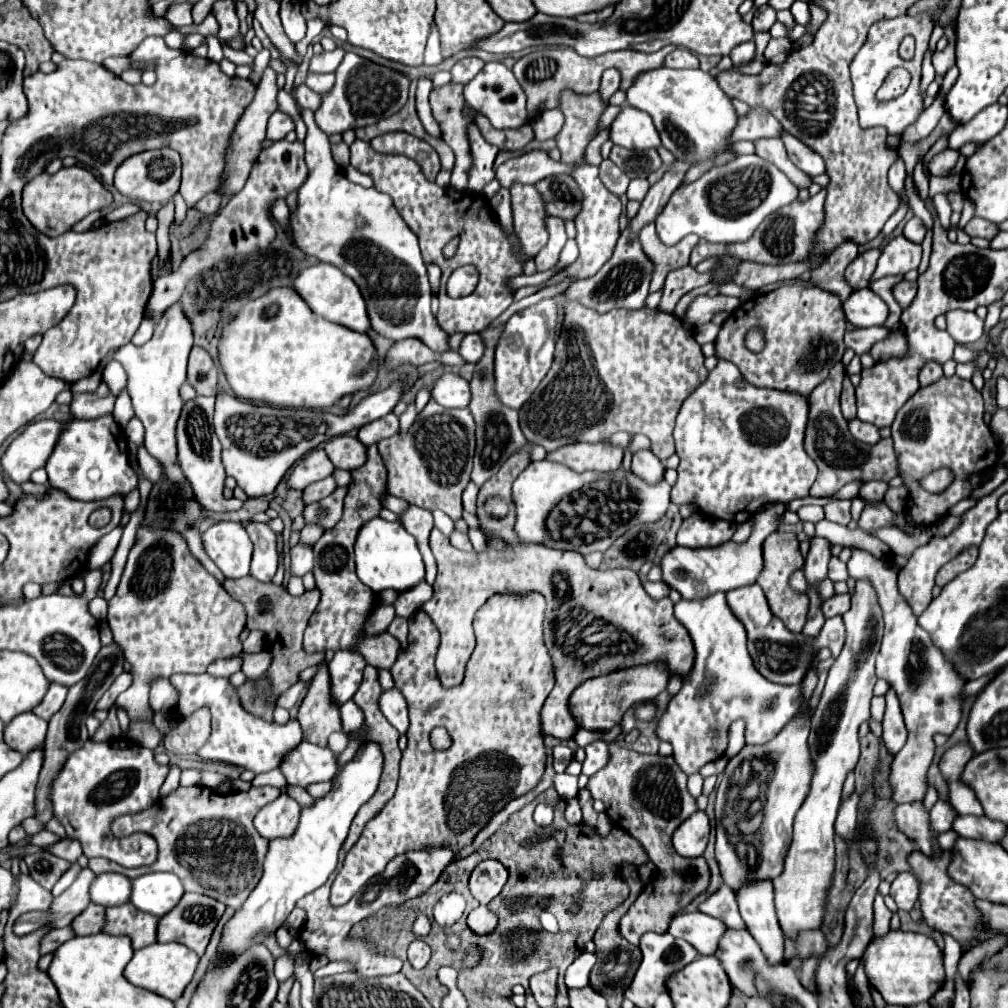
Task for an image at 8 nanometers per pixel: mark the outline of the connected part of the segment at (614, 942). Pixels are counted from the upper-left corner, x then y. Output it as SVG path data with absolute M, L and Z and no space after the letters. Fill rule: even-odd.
M623 864L623 868L621 868L621 878L629 884L631 894L629 894L629 898L627 898L619 908L611 910L611 912L605 916L605 920L601 922L601 926L597 928L595 938L593 938L593 942L595 942L595 946L597 946L597 950L595 950L595 954L597 954L597 964L595 964L593 970L591 970L589 984L591 984L591 988L595 988L595 990L599 990L599 992L603 992L603 988L605 988L605 986L611 986L611 984L619 984L619 986L627 988L627 984L633 980L633 976L635 976L635 972L637 972L637 968L639 968L639 964L641 964L641 950L639 950L637 946L629 944L629 942L619 934L619 920L621 920L621 916L629 910L629 906L635 902L635 898L641 894L643 884L641 884L641 880L635 876L635 866L633 866L633 864Z

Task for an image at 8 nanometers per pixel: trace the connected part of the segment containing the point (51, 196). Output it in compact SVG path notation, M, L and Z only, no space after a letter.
M63 166L55 174L41 172L29 184L23 188L21 194L23 200L23 214L27 220L45 236L59 236L67 230L71 230L79 220L83 220L93 210L101 210L113 202L111 192L85 168L81 166Z

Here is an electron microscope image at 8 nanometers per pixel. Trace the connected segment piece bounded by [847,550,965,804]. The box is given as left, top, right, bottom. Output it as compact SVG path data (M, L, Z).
M853 550L853 556L847 562L847 572L851 578L871 578L871 584L877 590L879 604L885 616L885 634L877 656L877 678L887 680L891 686L899 686L897 698L901 702L908 731L906 744L891 764L891 798L895 804L921 802L927 792L927 770L935 752L933 736L937 732L953 734L953 730L957 728L961 720L959 694L965 686L965 680L953 670L943 652L933 646L929 634L917 624L917 616L897 590L897 574L887 570L883 560L865 550Z

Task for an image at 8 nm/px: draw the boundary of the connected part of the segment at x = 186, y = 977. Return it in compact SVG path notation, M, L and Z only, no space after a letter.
M155 942L151 946L143 948L143 950L135 950L131 962L123 970L123 976L133 986L151 990L151 992L155 992L155 994L159 994L163 998L169 998L169 1000L177 1000L183 994L185 986L191 982L193 972L197 968L197 962L199 962L199 956L195 952L191 952L187 946L183 946L183 944Z

